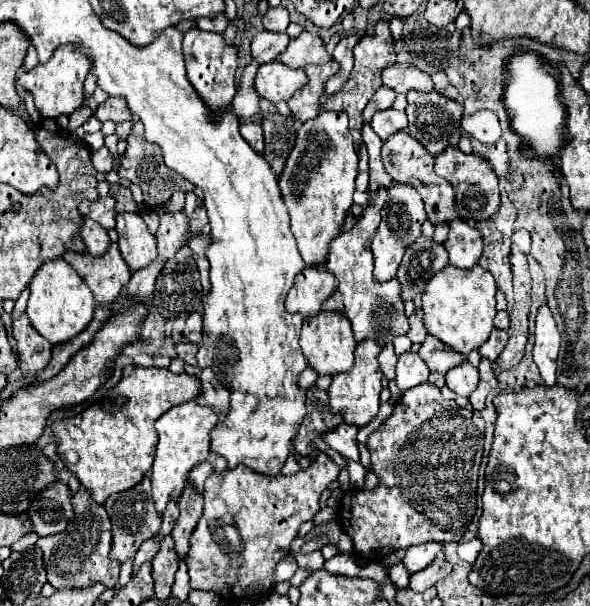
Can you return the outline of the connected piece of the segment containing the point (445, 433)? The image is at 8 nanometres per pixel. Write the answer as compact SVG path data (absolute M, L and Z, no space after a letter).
M422 383L410 391L406 391L402 395L402 399L394 405L392 415L380 425L378 431L374 431L368 437L366 443L370 455L372 455L372 465L374 465L374 473L380 477L380 485L374 491L348 491L340 503L340 515L338 521L342 525L342 529L352 537L354 541L354 553L370 559L370 561L380 561L382 557L390 555L394 549L408 549L412 545L418 543L426 543L426 541L438 541L438 543L446 543L446 541L460 541L460 537L464 535L464 531L468 529L474 513L476 513L476 481L478 481L478 469L482 463L482 453L484 453L484 419L480 417L478 411L468 411L456 405L456 401L446 401L440 395L440 389L436 385L430 383Z

